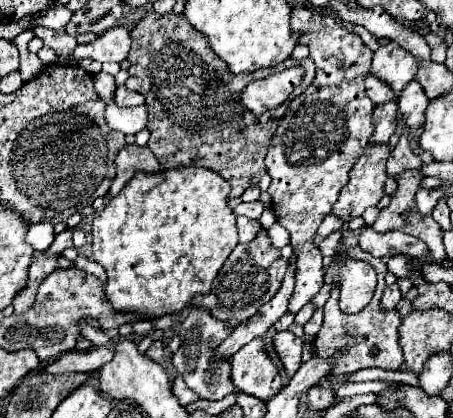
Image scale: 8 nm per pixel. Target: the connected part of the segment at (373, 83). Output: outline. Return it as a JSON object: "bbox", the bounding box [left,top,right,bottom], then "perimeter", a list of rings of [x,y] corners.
{"bbox":[365,73,397,105],"perimeter":[[[371,73],[365,77],[365,91],[367,91],[369,99],[371,99],[375,105],[385,103],[385,101],[397,97],[397,93],[391,91],[391,87],[387,87],[387,83],[383,83],[381,79],[377,79],[377,77],[371,75]]]}

